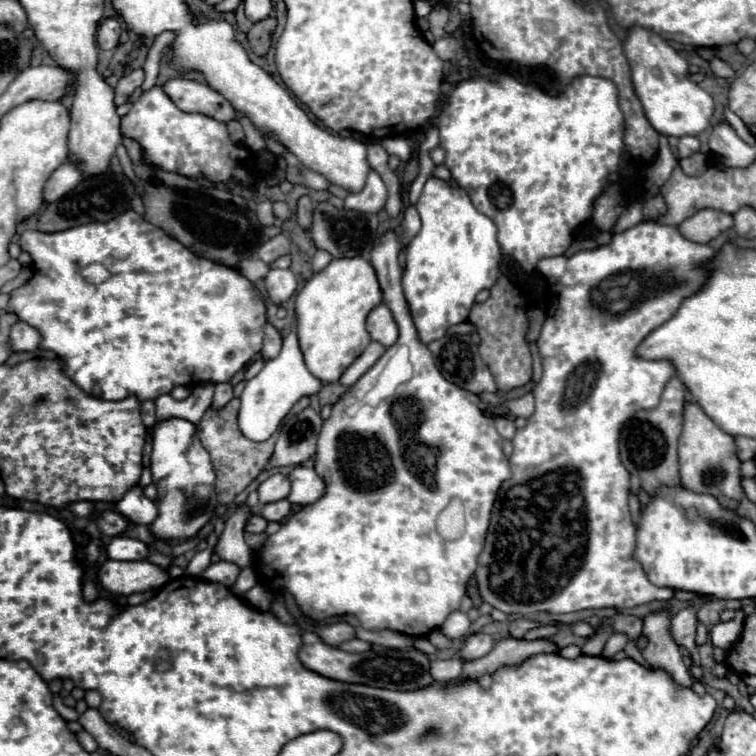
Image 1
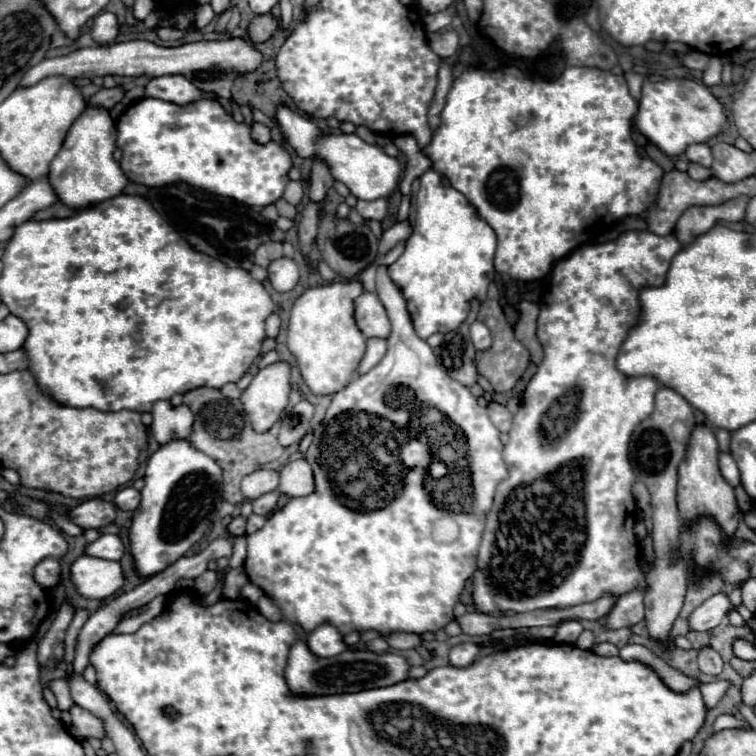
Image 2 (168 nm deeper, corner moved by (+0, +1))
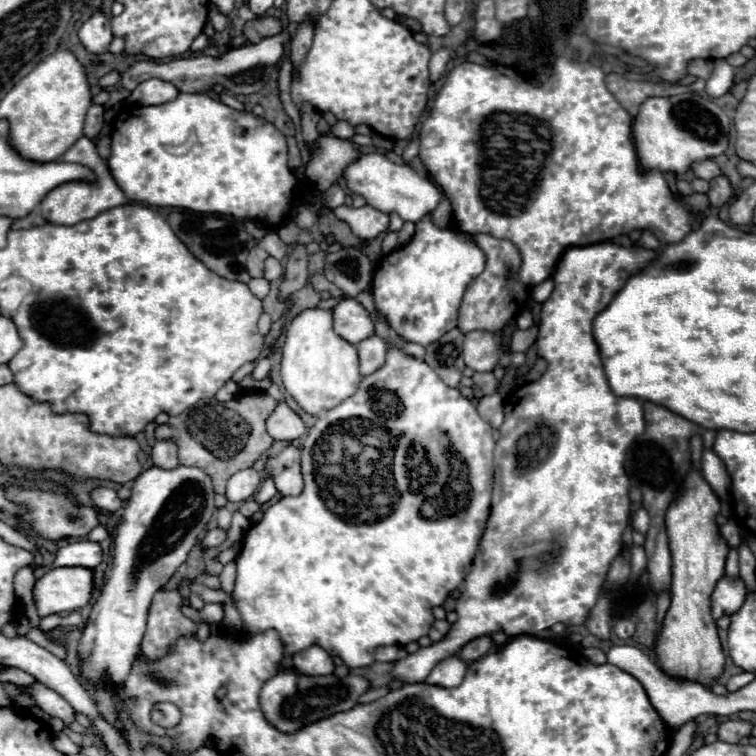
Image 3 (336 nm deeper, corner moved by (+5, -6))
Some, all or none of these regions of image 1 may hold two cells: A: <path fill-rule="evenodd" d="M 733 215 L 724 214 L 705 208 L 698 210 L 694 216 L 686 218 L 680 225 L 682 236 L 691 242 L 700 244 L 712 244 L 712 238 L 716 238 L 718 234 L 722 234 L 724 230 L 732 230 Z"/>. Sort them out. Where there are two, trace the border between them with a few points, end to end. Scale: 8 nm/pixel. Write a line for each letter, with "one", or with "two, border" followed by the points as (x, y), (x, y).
A: one

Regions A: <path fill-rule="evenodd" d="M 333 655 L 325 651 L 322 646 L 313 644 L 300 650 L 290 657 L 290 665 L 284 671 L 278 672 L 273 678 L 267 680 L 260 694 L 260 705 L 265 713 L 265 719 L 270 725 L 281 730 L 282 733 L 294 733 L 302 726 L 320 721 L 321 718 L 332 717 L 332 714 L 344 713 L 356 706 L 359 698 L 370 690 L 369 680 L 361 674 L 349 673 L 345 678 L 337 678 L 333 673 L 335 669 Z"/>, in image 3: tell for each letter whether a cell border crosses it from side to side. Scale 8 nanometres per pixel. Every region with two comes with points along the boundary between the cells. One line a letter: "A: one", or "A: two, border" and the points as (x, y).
A: two, border (290, 665), (300, 673), (310, 675), (332, 673)

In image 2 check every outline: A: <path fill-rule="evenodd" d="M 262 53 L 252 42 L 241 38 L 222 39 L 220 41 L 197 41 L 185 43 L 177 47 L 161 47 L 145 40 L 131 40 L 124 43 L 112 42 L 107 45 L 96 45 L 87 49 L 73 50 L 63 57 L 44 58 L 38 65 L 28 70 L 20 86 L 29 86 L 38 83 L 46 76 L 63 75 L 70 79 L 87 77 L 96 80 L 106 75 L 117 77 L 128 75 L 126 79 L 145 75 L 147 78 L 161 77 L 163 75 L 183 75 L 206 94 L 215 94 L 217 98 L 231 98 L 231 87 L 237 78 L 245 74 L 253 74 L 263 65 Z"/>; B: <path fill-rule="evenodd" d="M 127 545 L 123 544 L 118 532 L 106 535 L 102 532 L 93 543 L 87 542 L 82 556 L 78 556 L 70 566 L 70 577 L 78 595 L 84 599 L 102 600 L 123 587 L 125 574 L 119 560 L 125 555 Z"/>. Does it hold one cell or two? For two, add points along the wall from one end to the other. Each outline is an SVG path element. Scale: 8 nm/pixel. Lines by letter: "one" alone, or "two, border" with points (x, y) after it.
A: one
B: two, border (83, 554), (101, 558), (118, 562)

